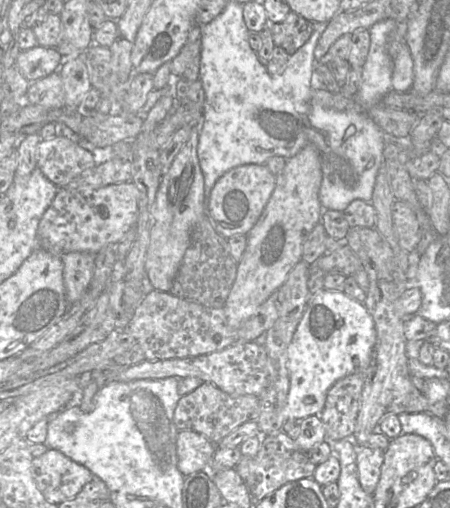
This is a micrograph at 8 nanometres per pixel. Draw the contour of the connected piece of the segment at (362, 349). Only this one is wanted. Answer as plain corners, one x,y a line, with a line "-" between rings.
322,289
310,296
287,348
290,385
286,418
302,420
311,415
320,416
328,390
338,380
372,365
376,343
375,323
364,303
355,301
342,291

